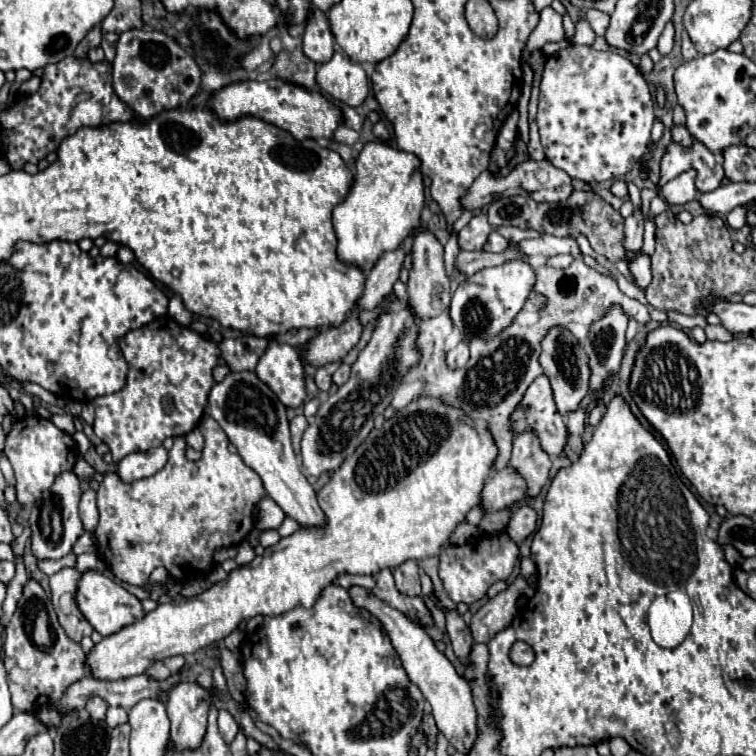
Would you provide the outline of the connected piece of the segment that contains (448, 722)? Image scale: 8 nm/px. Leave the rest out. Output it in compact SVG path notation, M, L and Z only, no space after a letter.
M351 587L349 593L353 595L353 601L357 603L357 607L365 607L383 623L385 631L389 633L389 637L393 641L393 647L397 649L397 653L401 657L401 663L403 663L409 679L421 689L425 699L431 703L439 733L445 735L447 741L459 753L469 753L477 739L477 711L473 705L469 681L463 679L461 675L457 675L455 667L449 663L449 659L443 653L437 651L433 639L427 635L427 631L419 623L413 623L399 611L391 609L389 605L385 605L381 599L377 599L363 587Z

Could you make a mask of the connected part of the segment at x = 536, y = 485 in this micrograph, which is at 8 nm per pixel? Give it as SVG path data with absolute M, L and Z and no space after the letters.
M529 431L513 439L513 455L509 465L525 479L527 483L525 497L535 499L549 479L551 459L549 455L545 455L545 451L541 451L541 447L537 447L537 439L533 439Z

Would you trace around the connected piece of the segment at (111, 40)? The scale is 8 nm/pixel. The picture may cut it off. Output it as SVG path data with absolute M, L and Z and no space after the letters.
M105 33L105 35L103 35L101 47L103 47L103 51L105 51L105 59L107 59L107 61L111 61L113 55L115 55L115 43L117 43L117 39L119 39L117 33Z

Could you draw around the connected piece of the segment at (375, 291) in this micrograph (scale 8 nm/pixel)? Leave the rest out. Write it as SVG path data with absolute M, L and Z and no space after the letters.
M405 239L405 243L395 249L395 251L387 251L379 257L379 261L371 267L371 271L367 273L367 283L365 283L365 293L359 299L357 305L357 313L361 309L375 309L377 303L381 303L381 299L393 291L395 281L399 279L399 269L403 263L403 257L409 253L409 239Z

